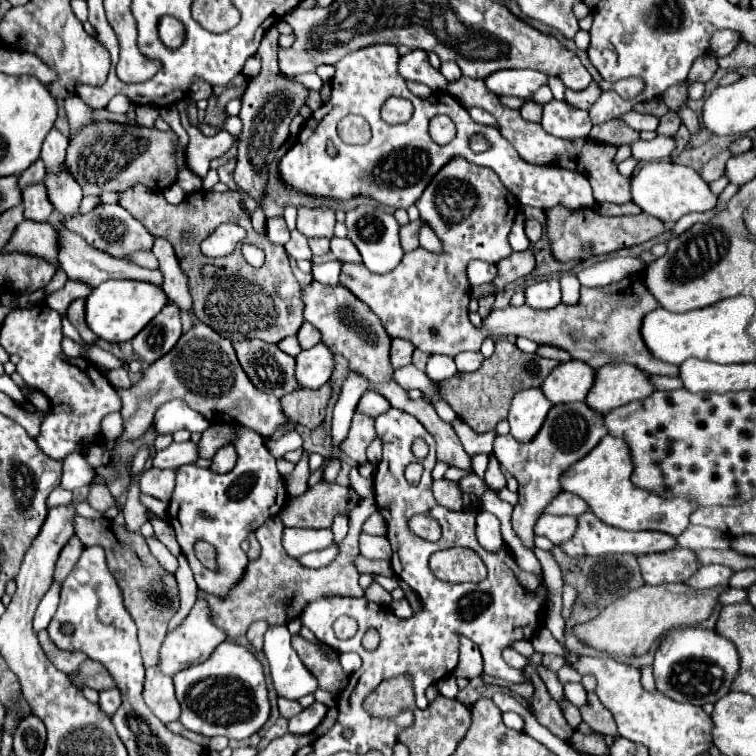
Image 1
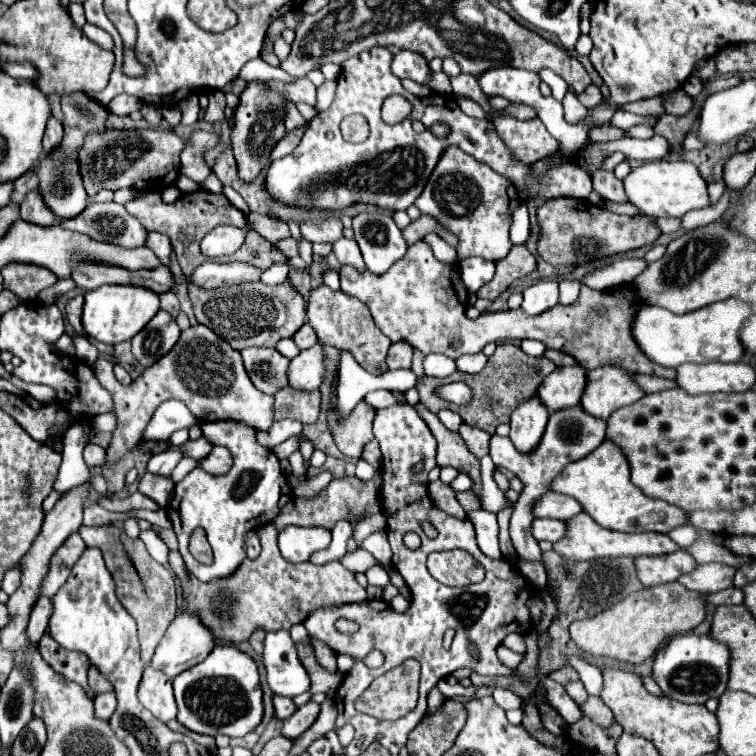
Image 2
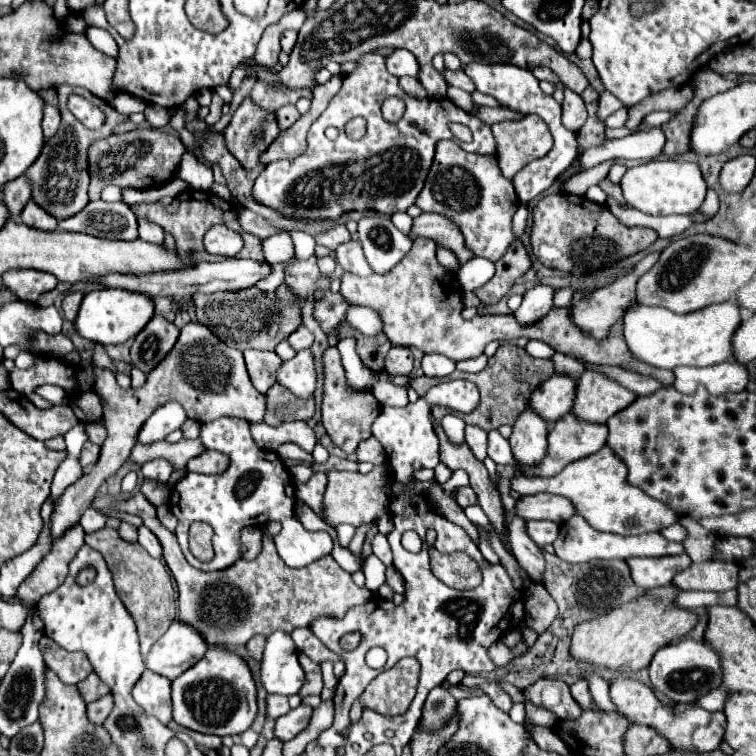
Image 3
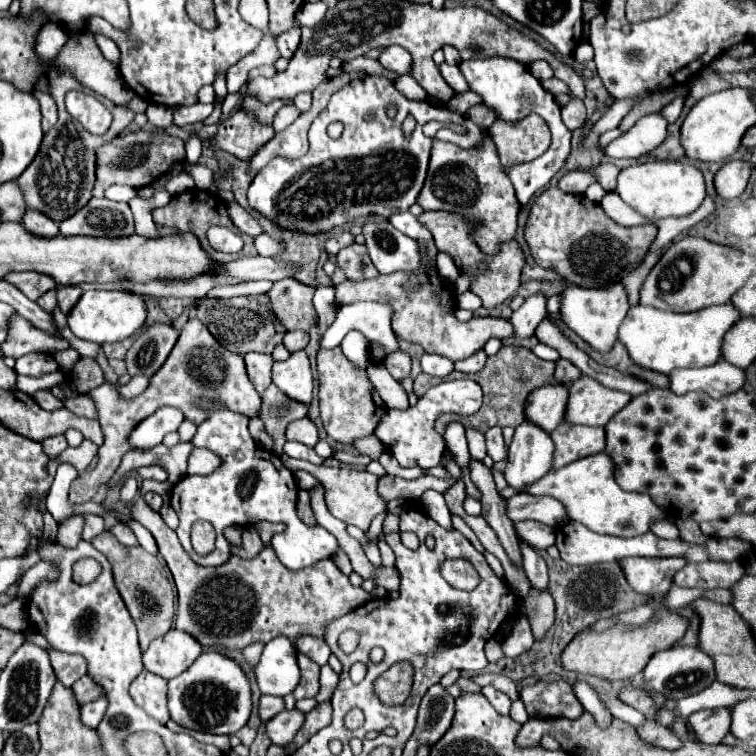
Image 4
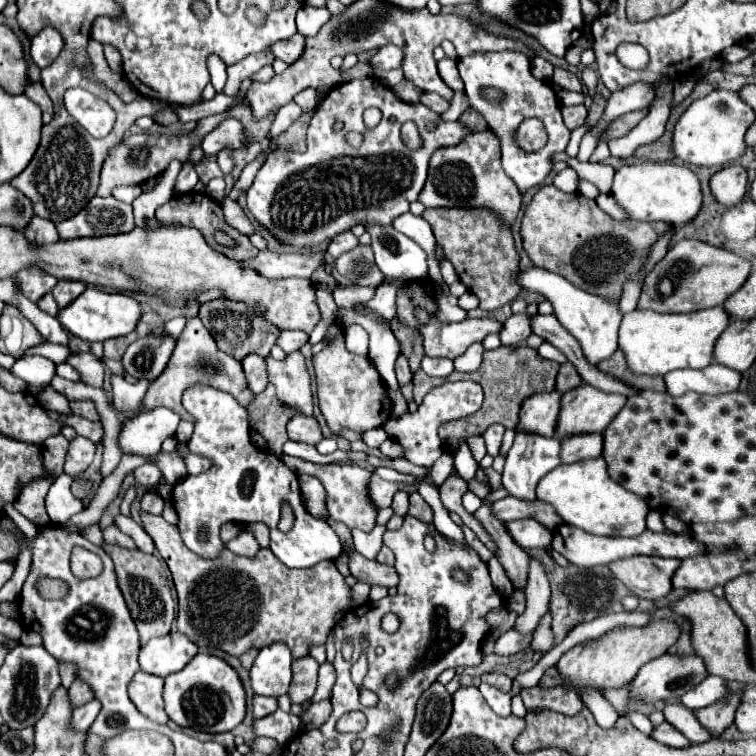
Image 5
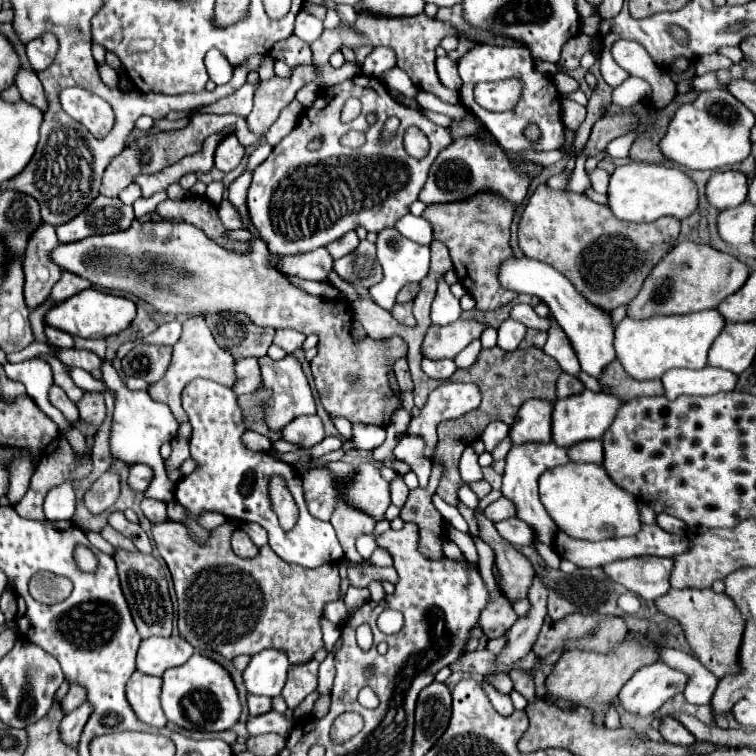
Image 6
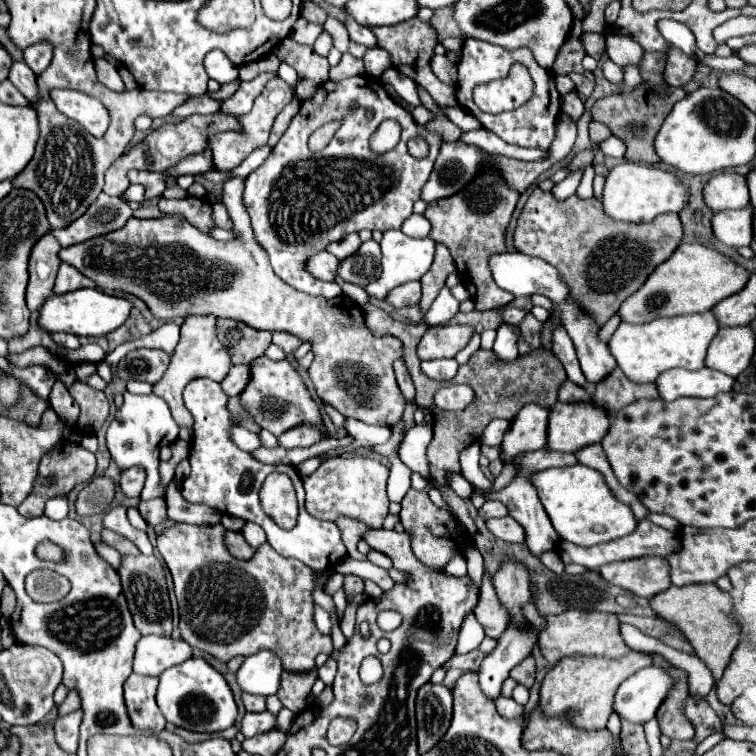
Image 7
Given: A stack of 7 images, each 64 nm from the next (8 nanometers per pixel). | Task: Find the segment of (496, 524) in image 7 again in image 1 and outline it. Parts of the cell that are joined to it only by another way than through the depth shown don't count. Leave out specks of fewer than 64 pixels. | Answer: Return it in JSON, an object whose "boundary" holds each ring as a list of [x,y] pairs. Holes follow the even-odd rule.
{"boundary":[[[542,514],[534,526],[536,536],[546,536],[552,544],[568,540],[576,530],[576,518],[572,516],[548,516]]]}

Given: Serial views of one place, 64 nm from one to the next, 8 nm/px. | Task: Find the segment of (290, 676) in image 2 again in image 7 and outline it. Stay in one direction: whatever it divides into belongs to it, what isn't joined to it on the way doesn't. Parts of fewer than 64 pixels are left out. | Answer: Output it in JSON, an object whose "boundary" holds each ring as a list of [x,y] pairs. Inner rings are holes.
{"boundary":[[[258,652],[242,662],[236,672],[236,682],[248,694],[270,696],[280,686],[280,674],[280,658],[274,652]]]}

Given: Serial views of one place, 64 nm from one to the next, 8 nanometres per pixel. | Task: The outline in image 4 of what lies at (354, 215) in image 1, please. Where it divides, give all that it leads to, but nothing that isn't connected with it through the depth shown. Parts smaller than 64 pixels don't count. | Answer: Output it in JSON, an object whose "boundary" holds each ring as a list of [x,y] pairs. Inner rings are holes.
{"boundary":[[[388,220],[366,222],[362,234],[366,236],[366,248],[380,274],[420,270],[422,252],[418,242],[398,232]]]}

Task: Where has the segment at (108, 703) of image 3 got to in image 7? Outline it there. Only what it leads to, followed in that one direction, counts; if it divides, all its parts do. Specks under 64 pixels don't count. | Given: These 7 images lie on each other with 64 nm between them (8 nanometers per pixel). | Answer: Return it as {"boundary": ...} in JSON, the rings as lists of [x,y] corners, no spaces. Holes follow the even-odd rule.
{"boundary":[[[76,710],[68,716],[62,716],[56,720],[54,724],[54,732],[56,732],[56,742],[62,750],[66,752],[76,752],[78,748],[78,726],[82,720],[82,712]]]}

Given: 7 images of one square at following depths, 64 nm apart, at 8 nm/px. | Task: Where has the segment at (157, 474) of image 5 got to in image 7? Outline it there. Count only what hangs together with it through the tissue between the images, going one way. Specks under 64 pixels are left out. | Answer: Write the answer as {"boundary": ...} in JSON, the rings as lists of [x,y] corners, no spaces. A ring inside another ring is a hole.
{"boundary":[[[142,468],[122,470],[118,486],[120,486],[120,490],[122,490],[124,496],[128,496],[128,498],[138,498],[138,496],[140,496],[140,490],[142,490],[142,486],[144,486],[144,470],[142,470]]]}

